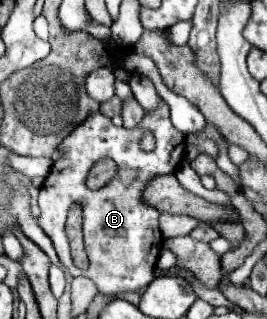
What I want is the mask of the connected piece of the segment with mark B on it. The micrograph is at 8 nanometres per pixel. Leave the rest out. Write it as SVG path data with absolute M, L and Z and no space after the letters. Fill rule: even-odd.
M160 102L160 106L152 114L146 114L142 126L138 126L136 130L116 128L108 116L94 112L80 126L76 126L76 130L68 138L64 138L64 142L56 148L60 152L60 158L54 162L50 174L40 188L38 206L42 214L38 218L38 224L52 238L62 264L70 270L72 276L86 276L94 280L100 294L108 296L118 292L136 292L152 282L152 270L156 268L164 238L158 228L160 214L156 214L154 208L142 202L142 190L148 178L154 178L158 174L170 174L178 168L186 152L184 140L186 136L180 134L170 122L166 102ZM144 132L150 132L156 138L156 148L152 152L146 152L140 146ZM102 158L112 158L118 164L118 184L90 190L86 186L86 176L90 168ZM74 204L82 206L84 246L90 260L90 266L86 270L76 268L70 256L66 216Z

